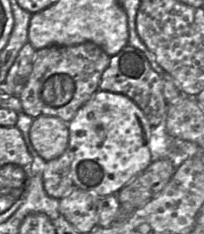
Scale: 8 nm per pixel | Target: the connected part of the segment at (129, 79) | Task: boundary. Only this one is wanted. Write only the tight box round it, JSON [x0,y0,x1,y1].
[99,45,167,127]

